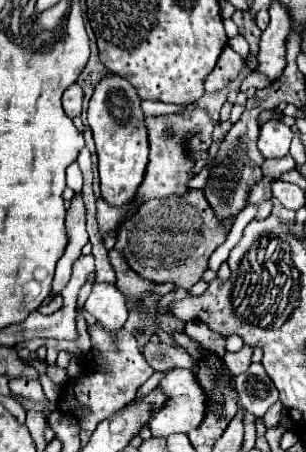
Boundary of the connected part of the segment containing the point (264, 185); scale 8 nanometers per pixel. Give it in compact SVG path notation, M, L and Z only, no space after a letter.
M265 176L265 178L251 190L249 204L257 204L257 202L263 202L263 200L271 198L271 184L273 184L275 180L277 180L277 178L273 178L273 176Z

